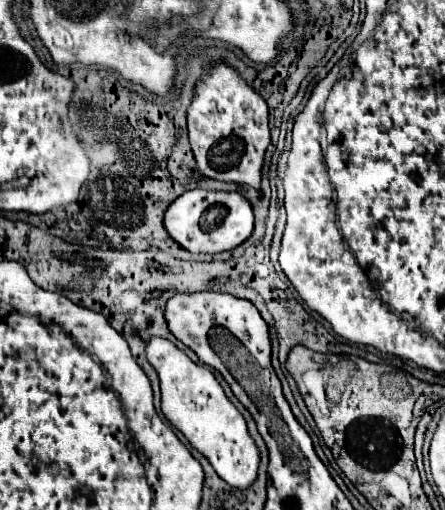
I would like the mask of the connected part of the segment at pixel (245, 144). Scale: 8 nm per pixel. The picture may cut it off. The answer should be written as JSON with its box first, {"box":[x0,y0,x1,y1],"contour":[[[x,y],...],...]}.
{"box":[187,62,271,188],"contour":[[[219,62],[209,68],[203,82],[199,82],[197,94],[187,112],[189,144],[199,174],[221,182],[259,188],[265,150],[271,144],[267,120],[269,110],[265,100],[253,92],[233,68]]]}

